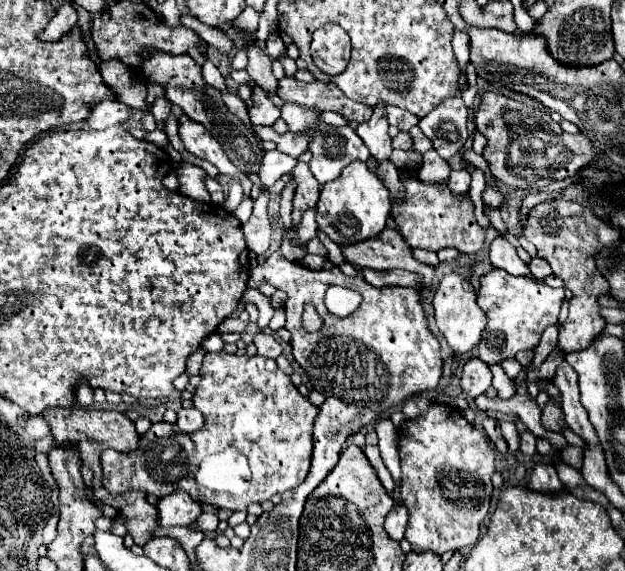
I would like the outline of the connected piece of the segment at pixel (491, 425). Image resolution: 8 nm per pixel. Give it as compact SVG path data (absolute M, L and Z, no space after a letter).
M485 417L485 419L483 419L483 427L485 427L487 437L495 443L497 451L499 451L499 453L507 453L507 443L505 443L505 439L503 439L503 435L501 435L499 423L497 423L495 419L491 419L491 417Z

